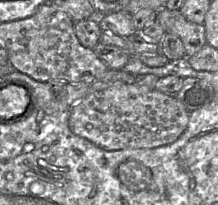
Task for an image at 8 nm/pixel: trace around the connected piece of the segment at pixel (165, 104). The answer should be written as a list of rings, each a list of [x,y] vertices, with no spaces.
[[[117,82],[88,94],[71,106],[69,127],[75,135],[106,150],[149,149],[178,140],[188,126],[189,116],[190,113],[175,96]]]

